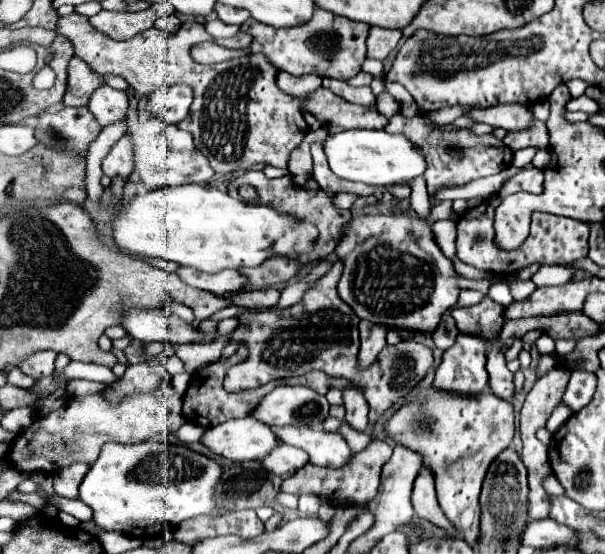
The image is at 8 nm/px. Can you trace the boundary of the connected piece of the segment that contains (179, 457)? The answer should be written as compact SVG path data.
M144 441L134 445L122 445L122 443L106 443L100 451L100 459L90 467L86 473L86 479L80 485L80 499L92 507L94 521L104 527L106 531L120 531L130 537L158 537L164 533L172 533L182 521L208 515L216 509L214 493L224 475L222 463L208 459L196 451L190 451L184 447L180 451L178 443L166 441Z

